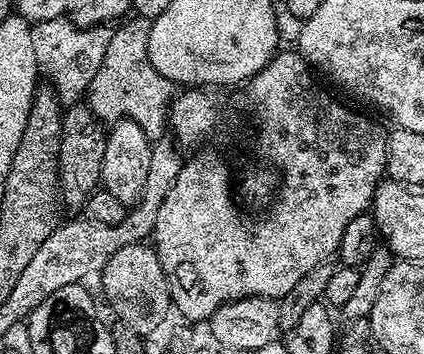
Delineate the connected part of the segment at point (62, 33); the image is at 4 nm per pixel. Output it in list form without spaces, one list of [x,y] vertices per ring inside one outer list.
[[[48,19],[45,22],[32,24],[29,31],[40,74],[44,78],[47,77],[46,82],[53,88],[57,99],[64,106],[78,104],[88,92],[93,77],[101,67],[113,35],[113,29],[106,24],[97,24],[88,28],[85,35],[79,35],[69,23],[65,25],[58,19]]]

